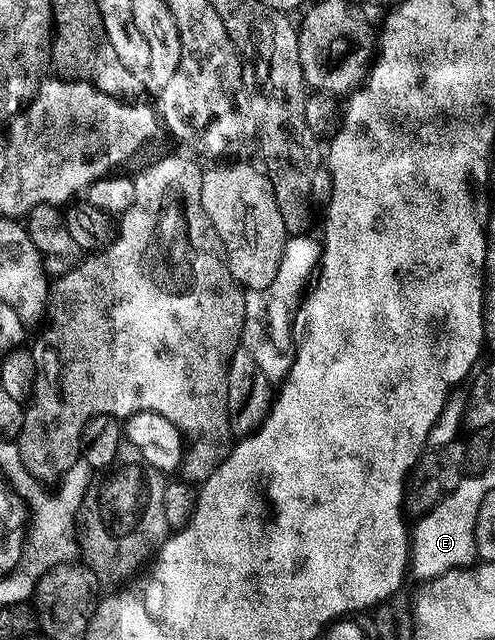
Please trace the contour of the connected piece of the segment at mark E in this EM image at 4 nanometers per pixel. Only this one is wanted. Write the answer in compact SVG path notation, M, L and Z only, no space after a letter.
M473 482L444 493L432 508L422 515L410 535L410 559L412 565L427 568L429 572L444 573L446 570L464 569L476 559L473 523L477 517L478 494Z

